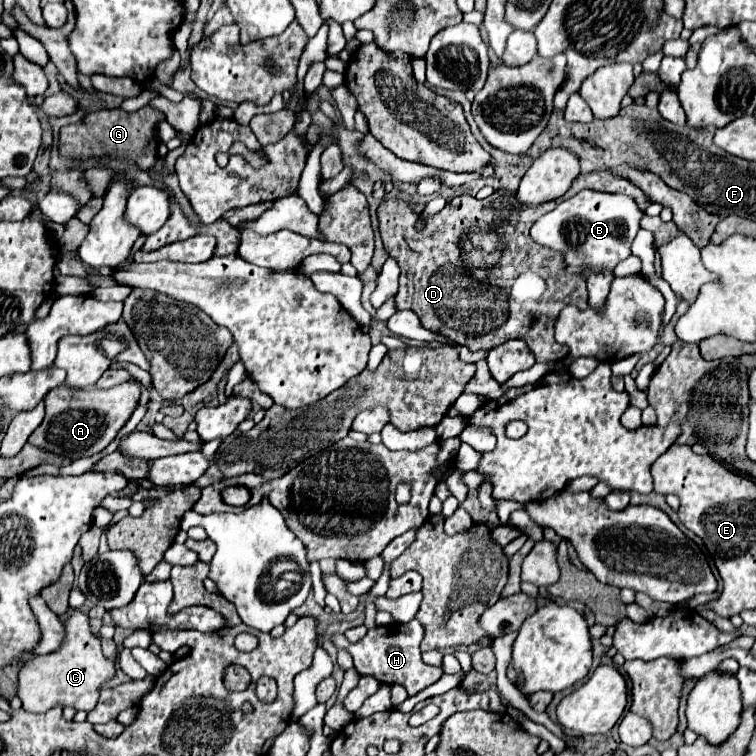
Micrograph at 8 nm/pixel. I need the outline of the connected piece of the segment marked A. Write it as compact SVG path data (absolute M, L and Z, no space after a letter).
M127 381L115 385L111 389L71 389L67 385L59 385L45 395L45 419L29 437L31 445L49 449L57 455L65 455L69 459L81 459L103 451L119 433L119 429L127 423L131 413L139 403L139 383Z

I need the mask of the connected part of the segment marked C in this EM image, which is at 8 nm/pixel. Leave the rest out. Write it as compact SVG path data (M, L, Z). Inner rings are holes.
M73 611L63 625L65 637L61 647L49 655L33 655L25 659L19 669L17 695L23 701L23 707L31 713L45 713L53 705L71 705L77 711L91 711L97 705L101 685L115 675L115 665L103 655L101 643L91 633L89 617L85 613Z

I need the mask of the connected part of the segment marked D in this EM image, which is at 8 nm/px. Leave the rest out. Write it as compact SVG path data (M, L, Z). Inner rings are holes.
M495 191L483 201L457 195L427 219L399 197L381 201L377 219L383 247L401 267L399 293L395 295L397 311L415 311L425 329L441 333L471 351L489 351L509 339L525 339L539 363L567 357L569 347L555 341L553 327L565 305L587 309L585 277L569 273L561 253L531 239L529 229L541 215L537 209L537 205L517 203L515 195L503 191ZM419 219L423 219L423 229L415 229ZM475 223L499 227L505 239L507 249L497 269L469 273L469 269L461 265L459 241L465 229ZM529 261L533 261L533 275L529 275ZM533 317L537 317L537 321L533 321Z

